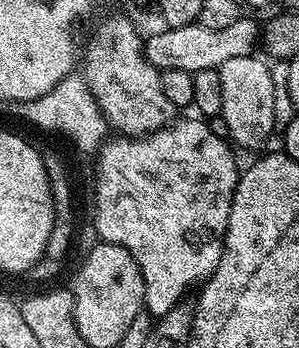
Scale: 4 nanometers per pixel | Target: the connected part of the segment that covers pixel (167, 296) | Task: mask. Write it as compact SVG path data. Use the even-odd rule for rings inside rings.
M195 118L196 120L180 120L177 119L175 122L168 125L166 128L159 128L157 132L151 133L147 138L133 138L130 136L121 135L120 140L112 140L109 139L107 143L103 145L99 149L98 155L100 157L96 160L96 232L100 235L99 239L103 241L105 244L117 244L118 246L122 246L126 251L129 252L130 255L134 258L134 262L138 262L138 270L142 274L142 278L144 279L144 306L145 309L150 313L153 312L153 317L159 318L167 314L170 310L174 310L174 306L176 304L181 303L185 299L184 295L187 294L188 288L195 289L197 286L203 285L205 281L211 277L212 271L218 266L218 262L220 261L220 255L222 254L222 250L224 249L224 235L226 234L226 230L228 229L228 219L230 218L230 206L232 205L232 199L234 198L234 194L236 193L236 183L240 181L240 173L242 171L241 165L236 165L236 156L237 153L233 151L230 147L229 141L222 137L214 134L211 126L208 122L205 122L203 119Z

